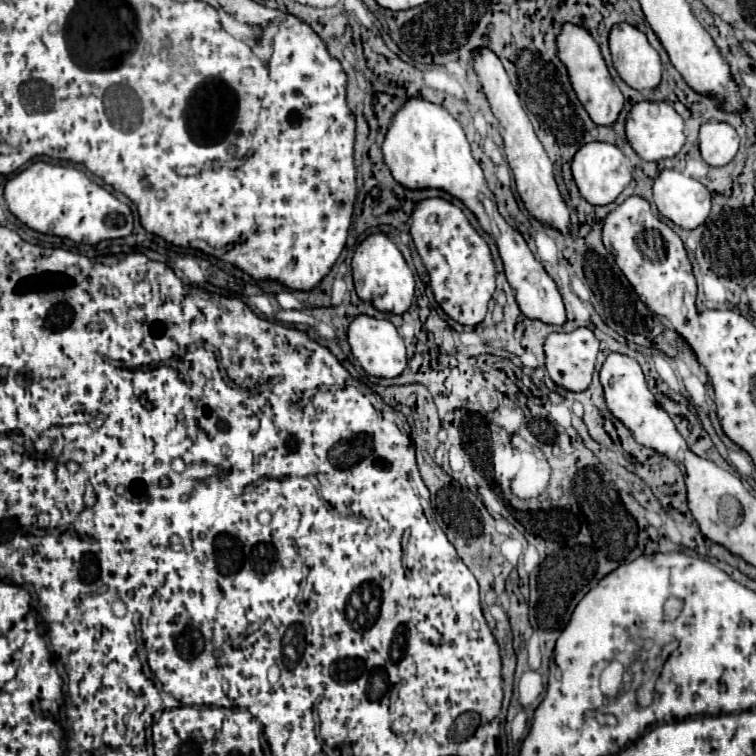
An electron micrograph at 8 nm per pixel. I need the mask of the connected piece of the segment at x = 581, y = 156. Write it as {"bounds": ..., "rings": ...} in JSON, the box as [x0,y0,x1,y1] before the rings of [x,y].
{"bounds":[571,142,632,206],"rings":[[[590,142],[590,144],[582,146],[574,154],[574,160],[571,162],[571,170],[580,194],[588,202],[594,202],[594,206],[604,206],[604,204],[614,202],[618,198],[618,194],[632,180],[628,158],[618,150],[618,146],[606,144],[606,142]]]}

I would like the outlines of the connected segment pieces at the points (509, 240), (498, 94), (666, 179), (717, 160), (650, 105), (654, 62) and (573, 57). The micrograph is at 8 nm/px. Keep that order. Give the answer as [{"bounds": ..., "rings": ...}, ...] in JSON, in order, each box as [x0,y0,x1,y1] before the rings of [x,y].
[{"bounds":[384,98,566,326],"rings":[[[410,98],[394,116],[384,146],[384,162],[390,168],[394,180],[410,190],[444,190],[450,196],[458,198],[474,216],[484,232],[488,232],[500,252],[504,262],[506,278],[516,294],[516,302],[526,318],[542,320],[552,326],[566,324],[566,310],[562,296],[554,284],[554,280],[546,274],[544,266],[534,258],[526,240],[518,230],[514,230],[498,212],[494,194],[486,186],[484,172],[480,164],[472,158],[470,144],[464,136],[462,126],[438,104],[426,102],[422,98]]]},{"bounds":[472,48,570,234],"rings":[[[476,48],[472,52],[472,66],[478,74],[478,80],[482,84],[482,92],[494,112],[494,116],[498,118],[500,126],[502,126],[502,138],[504,138],[504,150],[506,150],[506,158],[508,164],[512,168],[514,180],[516,180],[516,190],[520,200],[524,202],[526,210],[544,226],[550,226],[562,234],[570,232],[570,210],[566,206],[566,202],[560,196],[558,184],[554,182],[554,166],[544,150],[544,146],[540,144],[540,140],[536,138],[536,132],[532,128],[532,122],[528,118],[528,114],[522,108],[522,102],[516,94],[516,90],[510,84],[510,78],[500,62],[500,58],[488,50],[488,48]]]},{"bounds":[654,170,710,230],"rings":[[[678,170],[660,172],[654,182],[654,202],[664,218],[688,230],[704,224],[710,214],[710,192],[706,186]]]},{"bounds":[700,120,740,166],"rings":[[[708,120],[700,126],[700,152],[702,158],[710,164],[710,166],[724,166],[728,162],[732,162],[732,158],[738,152],[740,146],[740,138],[736,134],[736,130],[726,124],[726,122],[718,122],[718,120]]]},{"bounds":[626,102,684,160],"rings":[[[638,102],[626,118],[626,138],[634,152],[644,160],[676,156],[684,144],[684,120],[668,102]]]},{"bounds":[610,22,662,90],"rings":[[[622,22],[610,30],[612,64],[620,78],[636,90],[654,90],[660,84],[662,64],[644,32]]]},{"bounds":[556,22,624,126],"rings":[[[566,22],[566,24],[562,24],[560,34],[556,36],[556,48],[558,48],[558,60],[566,66],[572,88],[574,88],[578,100],[582,102],[582,106],[586,108],[586,112],[590,114],[590,118],[594,120],[594,124],[612,126],[624,106],[624,96],[622,96],[620,88],[616,86],[616,82],[612,80],[596,40],[590,36],[590,32],[584,26]]]}]

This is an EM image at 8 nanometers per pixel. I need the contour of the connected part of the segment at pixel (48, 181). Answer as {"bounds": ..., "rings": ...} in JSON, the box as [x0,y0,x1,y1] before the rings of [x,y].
{"bounds":[4,162,134,244],"rings":[[[36,162],[6,182],[4,198],[8,210],[20,222],[42,234],[54,234],[84,244],[98,244],[100,240],[124,238],[132,232],[134,218],[130,206],[120,202],[76,168]]]}

